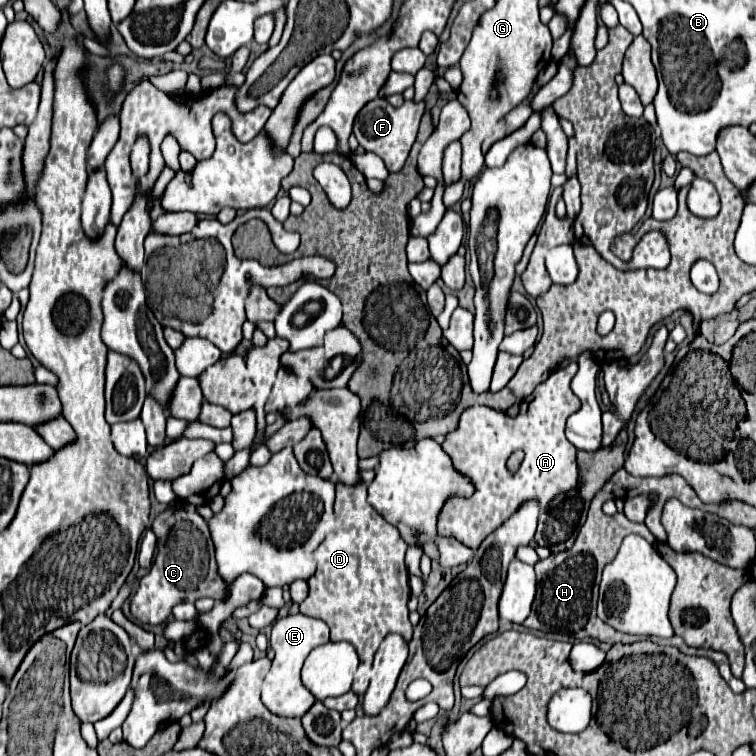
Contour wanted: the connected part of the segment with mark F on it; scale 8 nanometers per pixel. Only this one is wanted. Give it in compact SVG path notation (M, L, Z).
M375 98L359 110L355 124L353 124L353 134L367 152L375 152L385 162L389 172L399 172L415 142L423 110L425 110L423 102L415 104L413 100L409 100L401 108L393 108L393 106L389 106L389 102L385 98Z

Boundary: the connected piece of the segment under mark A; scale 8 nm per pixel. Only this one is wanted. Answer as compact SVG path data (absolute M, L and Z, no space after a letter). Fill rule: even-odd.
M572 361L551 372L551 376L521 402L517 416L509 416L487 406L473 406L461 414L459 426L445 434L441 448L449 454L453 468L471 478L475 494L471 498L451 496L445 500L437 522L439 536L451 534L475 550L491 530L499 528L507 516L519 508L519 502L539 498L545 508L555 494L573 490L579 484L575 448L565 438L565 420L581 406L569 388L575 370L577 363ZM513 450L525 452L525 460L517 472L509 472L505 466Z

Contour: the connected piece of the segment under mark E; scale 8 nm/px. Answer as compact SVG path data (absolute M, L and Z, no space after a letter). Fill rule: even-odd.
M303 614L277 618L277 622L273 624L273 630L271 630L271 636L269 636L269 646L275 652L275 658L271 662L271 670L269 670L269 674L263 682L263 690L261 690L261 700L271 712L275 712L279 716L297 716L297 718L301 718L305 714L305 710L311 708L315 698L303 686L299 674L301 674L301 666L303 666L307 654L315 646L321 646L325 642L329 642L329 630L327 630L325 622L307 618Z

